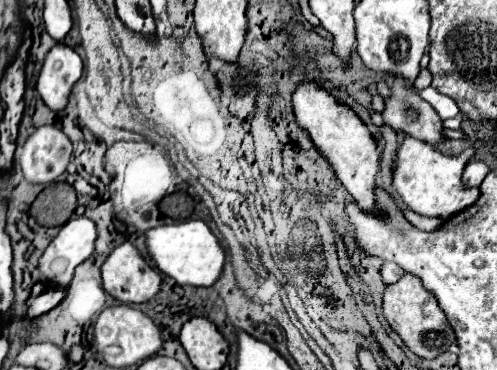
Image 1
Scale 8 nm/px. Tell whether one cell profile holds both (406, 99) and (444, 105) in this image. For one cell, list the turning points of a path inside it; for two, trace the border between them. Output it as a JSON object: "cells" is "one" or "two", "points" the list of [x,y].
{"cells":"two","points":[[416,91],[416,94],[419,94],[422,100],[425,100],[436,110],[443,121]]}

